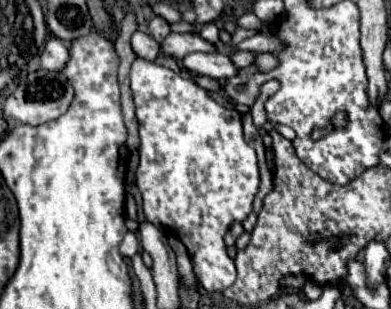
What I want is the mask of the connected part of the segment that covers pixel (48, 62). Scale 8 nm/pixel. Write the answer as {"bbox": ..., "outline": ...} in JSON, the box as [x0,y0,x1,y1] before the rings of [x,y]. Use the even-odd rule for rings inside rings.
{"bbox":[39,38,71,70],"outline":[[[49,38],[39,54],[41,66],[47,70],[63,70],[71,58],[67,46],[59,38]]]}

